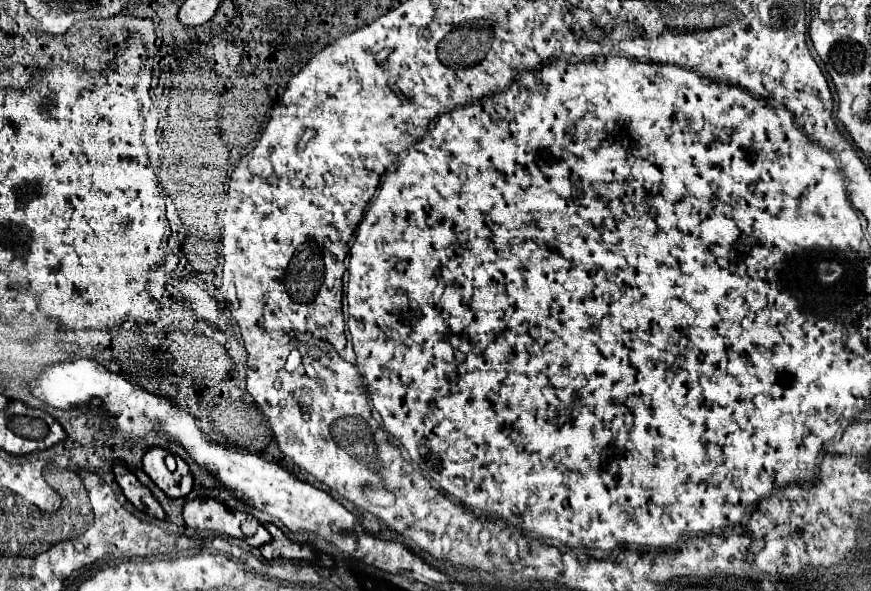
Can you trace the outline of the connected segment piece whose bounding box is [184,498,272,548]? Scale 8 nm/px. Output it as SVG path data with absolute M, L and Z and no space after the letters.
M196 498L186 502L184 522L190 528L214 530L226 536L240 538L254 548L272 542L268 530L254 516L240 510L228 510L222 502L216 502L214 498Z

